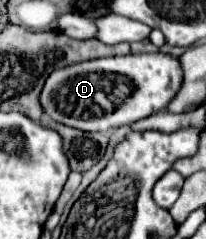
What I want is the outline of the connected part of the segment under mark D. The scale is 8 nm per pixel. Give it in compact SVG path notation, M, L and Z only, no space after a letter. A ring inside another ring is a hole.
M164 53L104 57L54 69L40 91L40 103L44 113L62 125L80 131L108 131L164 109L178 91L180 79L178 59Z

